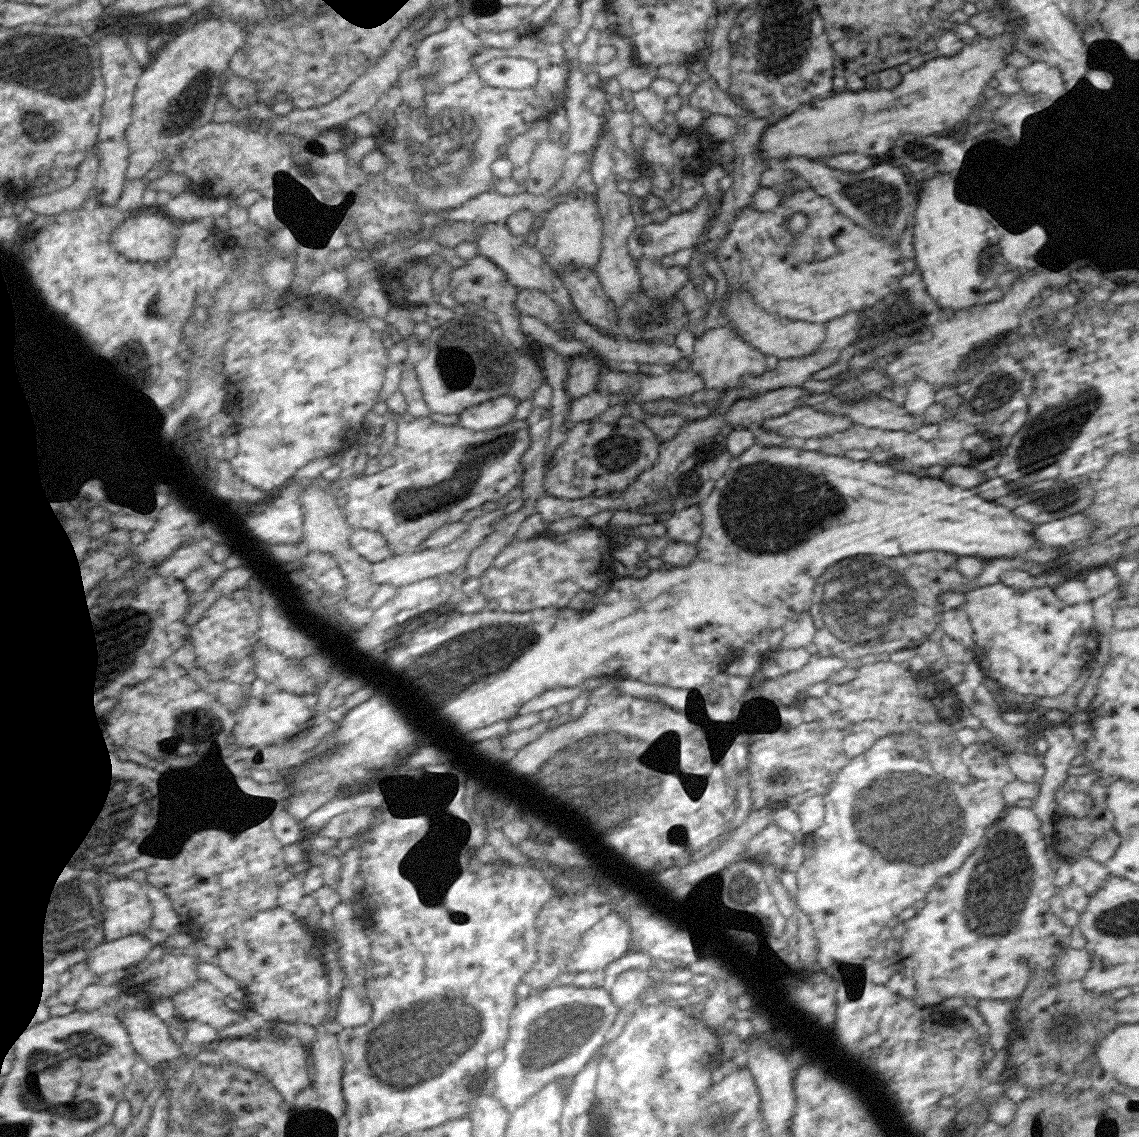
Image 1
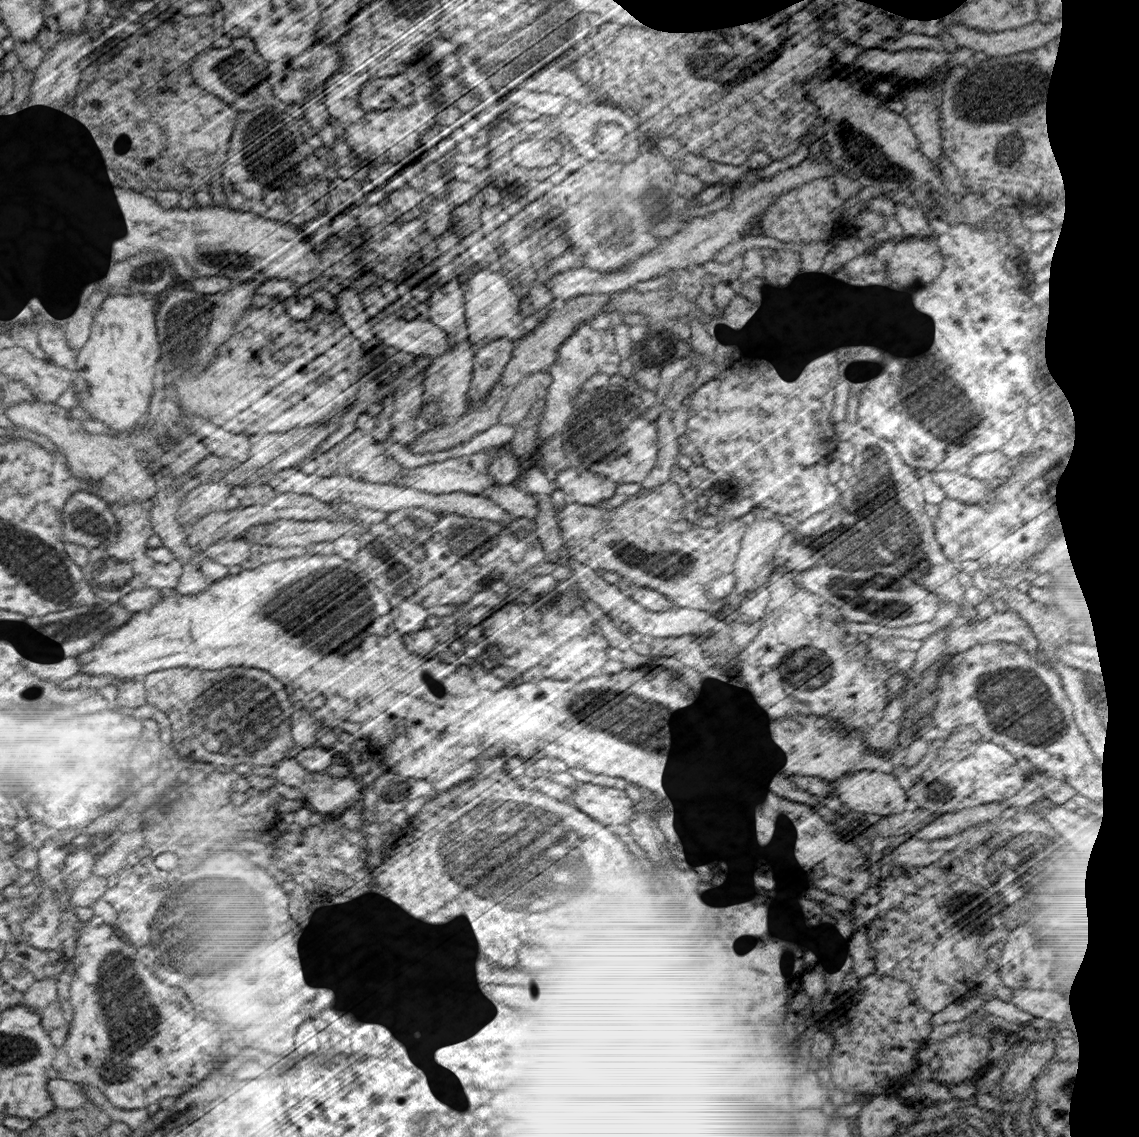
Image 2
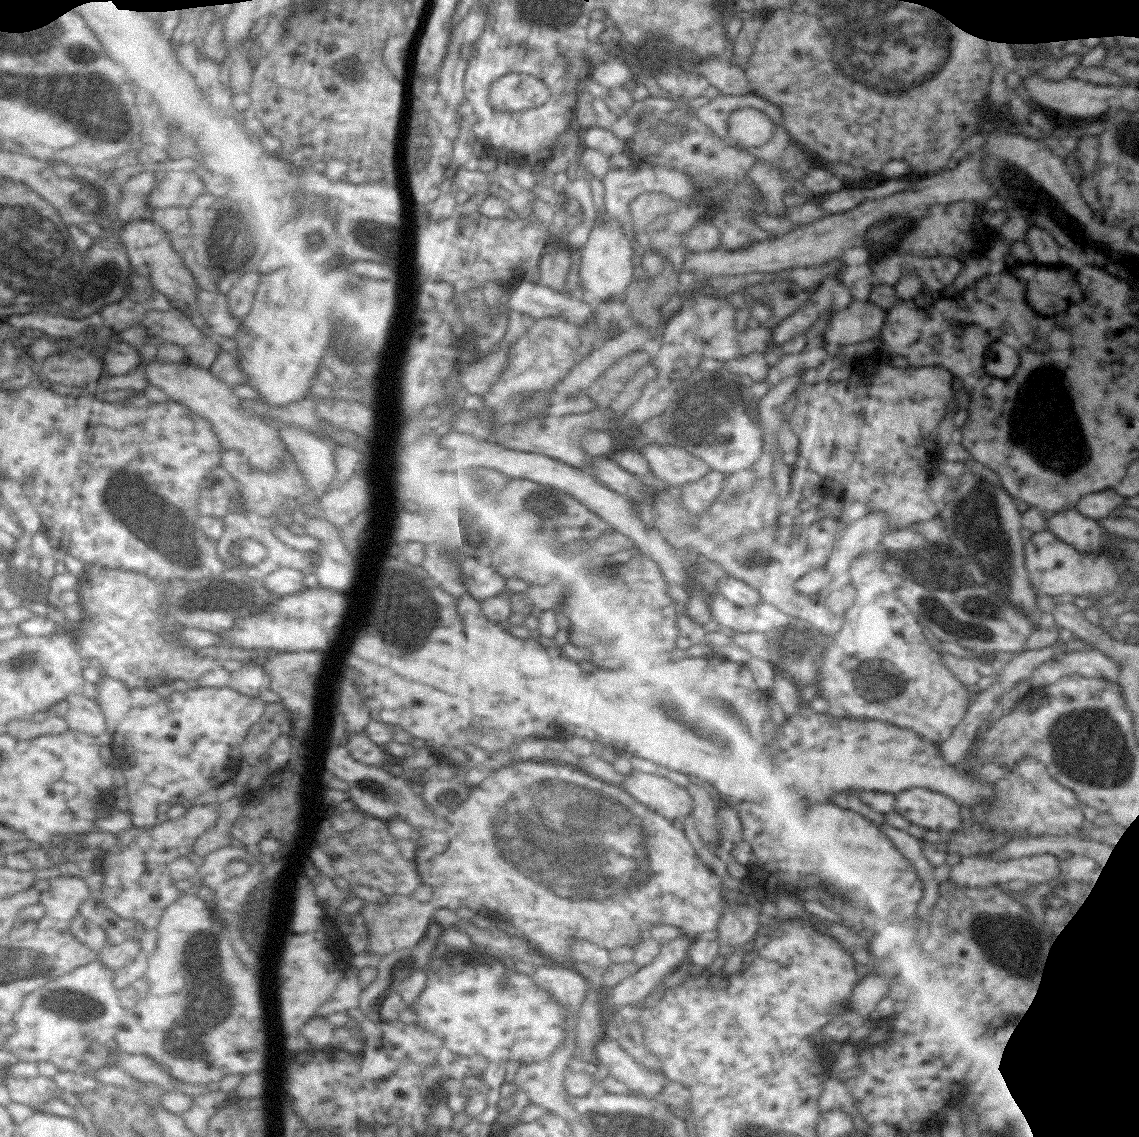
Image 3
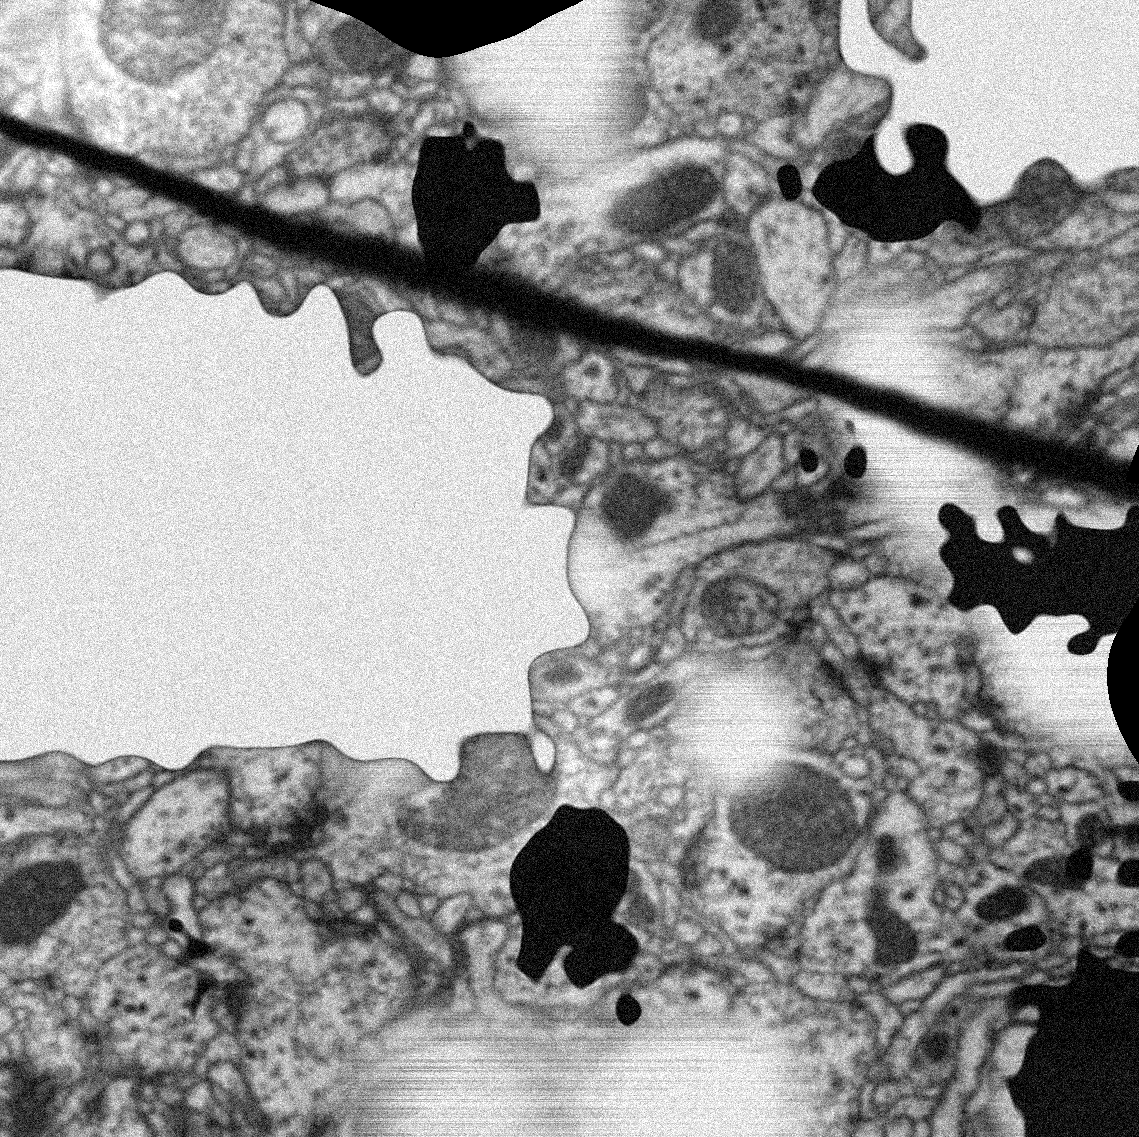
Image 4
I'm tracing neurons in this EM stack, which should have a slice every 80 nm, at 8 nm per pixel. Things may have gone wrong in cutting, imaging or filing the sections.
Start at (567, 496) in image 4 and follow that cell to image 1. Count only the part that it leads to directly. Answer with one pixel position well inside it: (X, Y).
(685, 525)

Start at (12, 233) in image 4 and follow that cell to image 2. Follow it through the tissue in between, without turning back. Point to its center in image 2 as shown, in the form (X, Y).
(916, 262)

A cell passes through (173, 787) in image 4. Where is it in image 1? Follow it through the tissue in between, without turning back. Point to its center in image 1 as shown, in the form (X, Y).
(779, 517)

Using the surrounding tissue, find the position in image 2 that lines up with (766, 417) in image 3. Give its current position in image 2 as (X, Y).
(661, 423)

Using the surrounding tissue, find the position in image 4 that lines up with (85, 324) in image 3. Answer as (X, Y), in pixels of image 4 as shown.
(981, 272)

